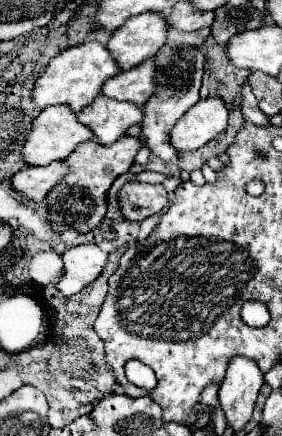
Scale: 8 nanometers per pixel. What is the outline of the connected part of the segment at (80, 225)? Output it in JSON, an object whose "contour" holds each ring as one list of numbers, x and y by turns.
{"contour":[[122,135,112,145,102,145,94,139,78,145,78,149,74,149,74,153,70,153,70,157,64,159,70,167,70,173,54,187,54,191,50,191,50,195,44,201,48,205,48,219,52,221,54,229,62,231,64,225,70,225,82,233,96,229,106,213,106,191,118,175,126,173,132,167,140,147,142,139,132,135]]}

